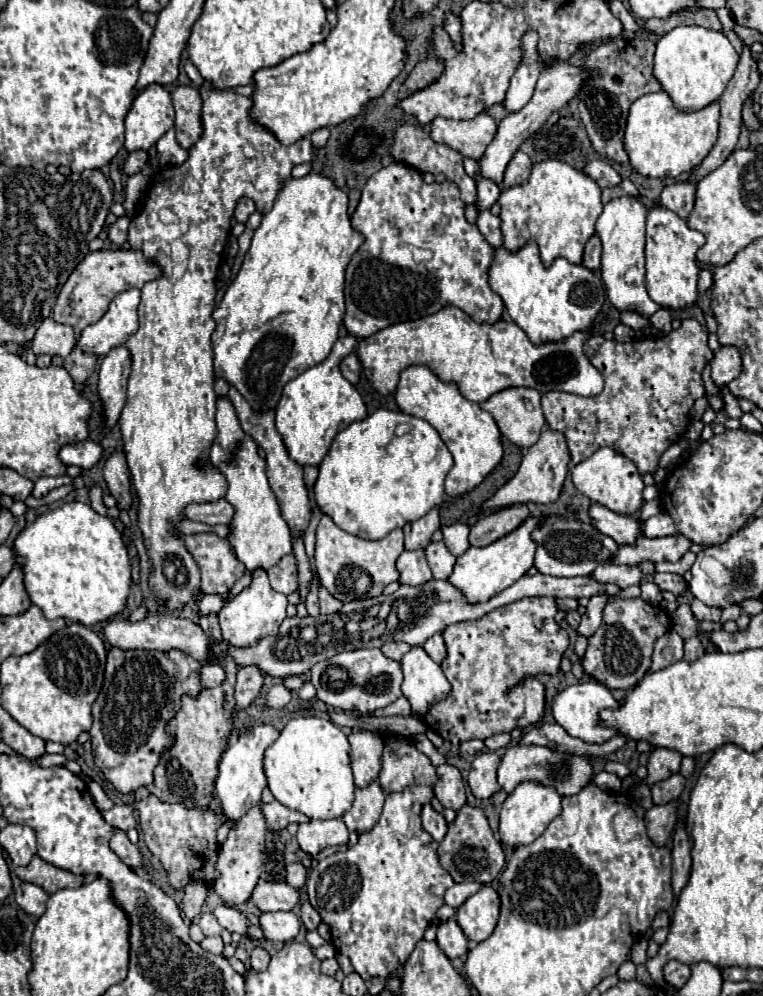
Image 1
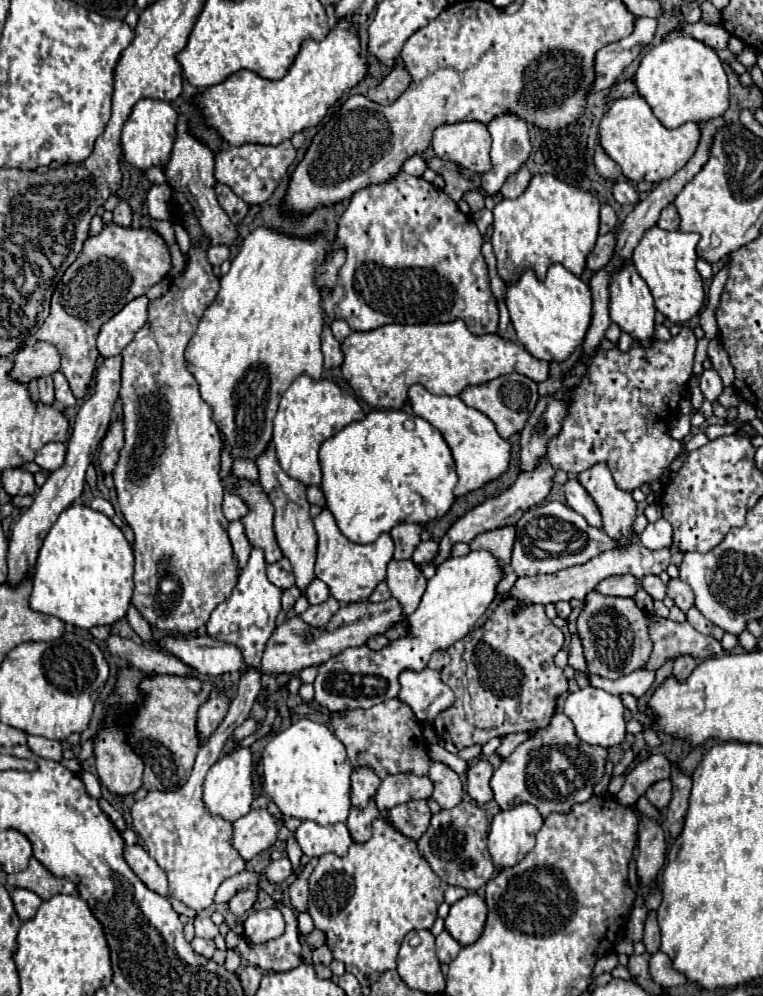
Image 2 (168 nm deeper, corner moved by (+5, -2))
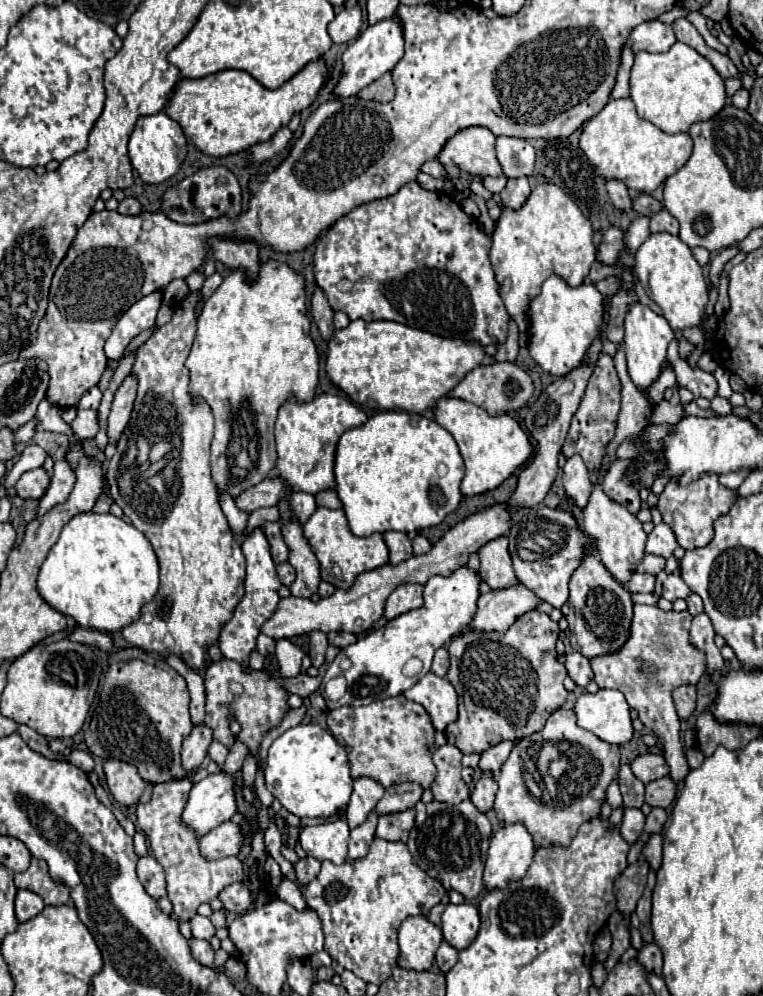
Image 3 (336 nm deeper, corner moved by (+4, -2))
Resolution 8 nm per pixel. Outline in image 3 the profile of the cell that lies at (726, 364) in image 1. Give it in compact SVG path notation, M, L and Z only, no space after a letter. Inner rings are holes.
M672 344L668 346L668 362L672 362L674 366L674 372L676 372L676 380L678 384L686 386L694 398L708 398L712 400L716 396L716 378L710 374L710 372L704 372L700 368L692 368L684 358L680 358L678 354L678 344Z

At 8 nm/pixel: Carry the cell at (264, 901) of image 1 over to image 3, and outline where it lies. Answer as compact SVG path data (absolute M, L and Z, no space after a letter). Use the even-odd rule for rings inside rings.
M234 882L230 886L226 886L220 894L218 894L224 910L234 912L234 914L242 914L252 906L252 898L250 898L250 890L244 882Z

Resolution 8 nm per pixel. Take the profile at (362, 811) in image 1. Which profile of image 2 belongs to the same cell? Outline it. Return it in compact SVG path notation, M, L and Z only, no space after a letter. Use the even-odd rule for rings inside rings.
M371 798L369 804L365 808L357 808L353 806L351 812L349 812L349 818L347 818L347 828L349 828L349 834L355 842L365 842L367 838L371 838L371 822L379 816L379 808L375 804L375 800Z

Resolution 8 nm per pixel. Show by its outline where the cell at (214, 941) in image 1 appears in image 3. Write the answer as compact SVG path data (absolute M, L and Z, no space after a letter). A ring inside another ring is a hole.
M192 938L190 940L190 950L192 950L192 956L194 956L196 962L200 962L202 966L214 968L214 950L212 950L212 946L206 940Z

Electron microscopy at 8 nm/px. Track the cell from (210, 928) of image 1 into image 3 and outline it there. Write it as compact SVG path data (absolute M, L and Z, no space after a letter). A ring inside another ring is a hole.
M194 916L192 920L190 920L190 924L192 924L192 934L194 934L194 938L202 938L202 940L210 940L212 936L214 936L214 932L216 932L216 928L212 926L212 922L210 922L210 918L206 918L206 916Z

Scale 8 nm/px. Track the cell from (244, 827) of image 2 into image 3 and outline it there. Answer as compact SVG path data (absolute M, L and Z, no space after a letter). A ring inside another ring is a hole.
M224 822L216 830L200 838L200 854L206 860L236 856L242 846L242 840L244 840L244 832L240 830L240 826L232 822Z

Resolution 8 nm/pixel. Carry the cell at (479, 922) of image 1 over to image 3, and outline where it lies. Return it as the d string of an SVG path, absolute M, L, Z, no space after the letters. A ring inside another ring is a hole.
M470 902L464 904L448 904L442 914L442 932L444 940L454 946L456 950L468 948L480 928L478 908Z

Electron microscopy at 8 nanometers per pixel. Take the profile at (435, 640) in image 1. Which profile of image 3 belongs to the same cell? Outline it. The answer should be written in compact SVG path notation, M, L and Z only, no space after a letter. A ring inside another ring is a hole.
M438 648L436 650L436 654L434 654L434 660L432 660L432 672L436 674L436 676L446 676L446 672L448 672L448 652L446 652L446 648Z

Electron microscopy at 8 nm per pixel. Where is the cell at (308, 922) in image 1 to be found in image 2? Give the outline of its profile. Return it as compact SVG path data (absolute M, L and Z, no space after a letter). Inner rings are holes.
M315 858L309 860L309 864L299 872L299 876L295 878L295 882L289 886L289 900L291 900L291 908L297 912L307 912L307 878L311 874L311 870L315 868Z

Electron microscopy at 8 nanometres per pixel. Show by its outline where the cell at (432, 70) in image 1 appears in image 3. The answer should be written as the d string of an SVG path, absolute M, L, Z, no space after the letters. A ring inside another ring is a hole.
M386 72L382 78L366 86L360 94L364 100L376 100L376 102L390 102L394 98L394 84L392 84L392 74Z

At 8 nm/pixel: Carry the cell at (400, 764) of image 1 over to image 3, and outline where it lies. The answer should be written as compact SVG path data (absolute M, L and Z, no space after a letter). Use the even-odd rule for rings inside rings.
M404 782L404 784L396 784L390 786L384 792L384 798L378 802L376 806L376 814L394 814L394 812L402 812L408 808L414 808L416 802L422 796L422 788L414 782Z

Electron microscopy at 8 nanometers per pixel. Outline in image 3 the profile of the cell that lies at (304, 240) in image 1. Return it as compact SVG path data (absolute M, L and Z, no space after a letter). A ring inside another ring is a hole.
M266 262L260 266L256 282L246 282L240 270L228 274L216 292L206 300L198 316L198 332L186 360L190 370L190 396L202 398L216 420L212 440L212 480L218 492L228 492L232 498L256 486L270 476L276 466L274 422L278 408L296 398L296 402L310 402L318 386L318 352L310 338L310 320L306 316L304 276L280 262Z

